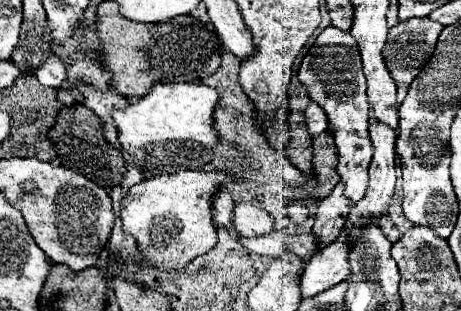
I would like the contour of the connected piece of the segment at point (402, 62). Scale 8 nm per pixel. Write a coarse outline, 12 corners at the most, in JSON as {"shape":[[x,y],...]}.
{"shape":[[395,25],[383,57],[397,83],[411,83],[435,51],[443,25]]}

